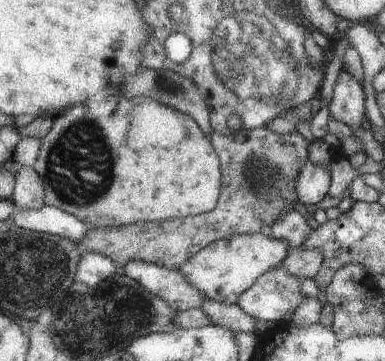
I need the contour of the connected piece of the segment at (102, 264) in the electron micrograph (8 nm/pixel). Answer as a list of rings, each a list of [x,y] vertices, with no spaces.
[[[88,252],[79,257],[74,279],[87,285],[88,289],[96,287],[103,279],[110,277],[116,271],[115,263],[106,256],[96,252]]]

